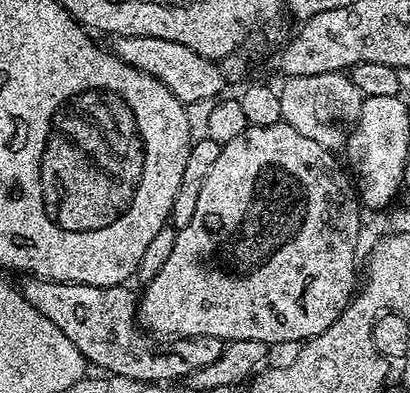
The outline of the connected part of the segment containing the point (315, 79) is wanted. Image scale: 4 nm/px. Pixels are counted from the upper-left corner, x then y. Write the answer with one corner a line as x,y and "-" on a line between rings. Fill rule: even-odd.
329,72
318,76
285,77
283,81
284,86
279,87
282,121
309,140
315,140
333,152
339,151
339,146
341,149
345,145
346,135
358,116
362,101
360,89
351,77
344,72

